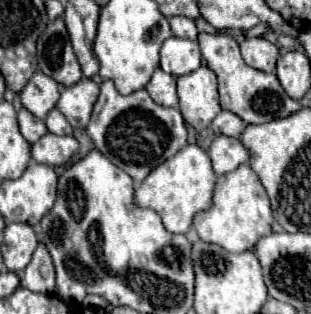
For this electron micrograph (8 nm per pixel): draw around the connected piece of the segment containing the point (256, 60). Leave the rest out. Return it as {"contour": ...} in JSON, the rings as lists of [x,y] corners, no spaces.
{"contour":[[[264,37],[242,39],[240,51],[242,51],[244,61],[250,67],[260,69],[264,73],[274,73],[276,61],[278,61],[278,47],[274,43],[270,43],[268,39],[264,39]]]}

